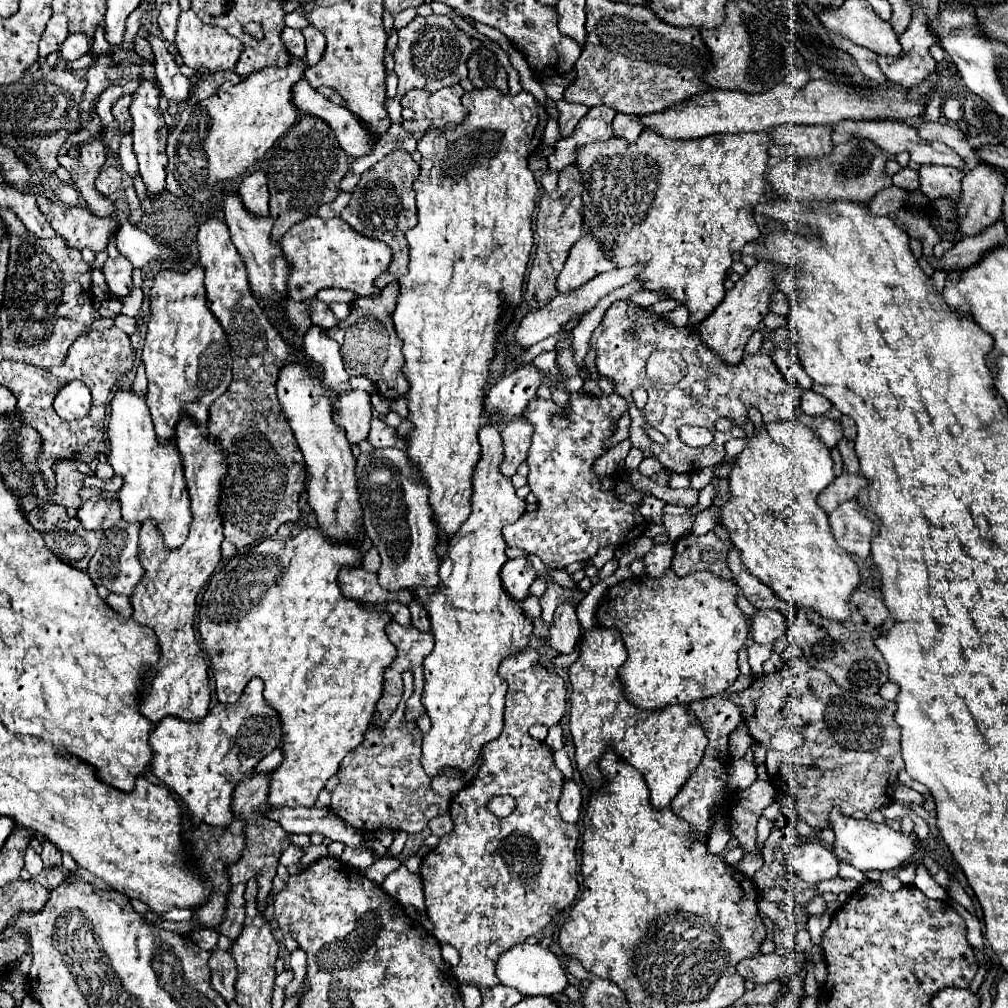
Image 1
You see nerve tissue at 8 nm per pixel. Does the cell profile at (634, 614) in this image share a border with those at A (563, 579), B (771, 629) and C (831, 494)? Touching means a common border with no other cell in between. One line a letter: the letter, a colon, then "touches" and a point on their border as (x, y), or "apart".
A: apart
B: touches (748, 624)
C: apart

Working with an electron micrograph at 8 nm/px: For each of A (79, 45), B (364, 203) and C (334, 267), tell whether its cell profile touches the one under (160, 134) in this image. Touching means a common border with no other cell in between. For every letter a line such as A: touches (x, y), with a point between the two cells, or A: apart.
A: apart
B: apart
C: apart

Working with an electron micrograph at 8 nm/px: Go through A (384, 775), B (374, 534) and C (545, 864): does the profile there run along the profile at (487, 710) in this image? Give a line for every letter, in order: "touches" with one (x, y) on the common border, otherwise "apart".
A: touches (420, 761)
B: touches (431, 587)
C: touches (505, 696)

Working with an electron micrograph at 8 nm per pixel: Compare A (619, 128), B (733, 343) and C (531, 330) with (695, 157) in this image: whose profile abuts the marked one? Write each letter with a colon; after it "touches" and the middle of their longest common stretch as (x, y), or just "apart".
A: touches (626, 139)
B: touches (713, 310)
C: touches (633, 265)

